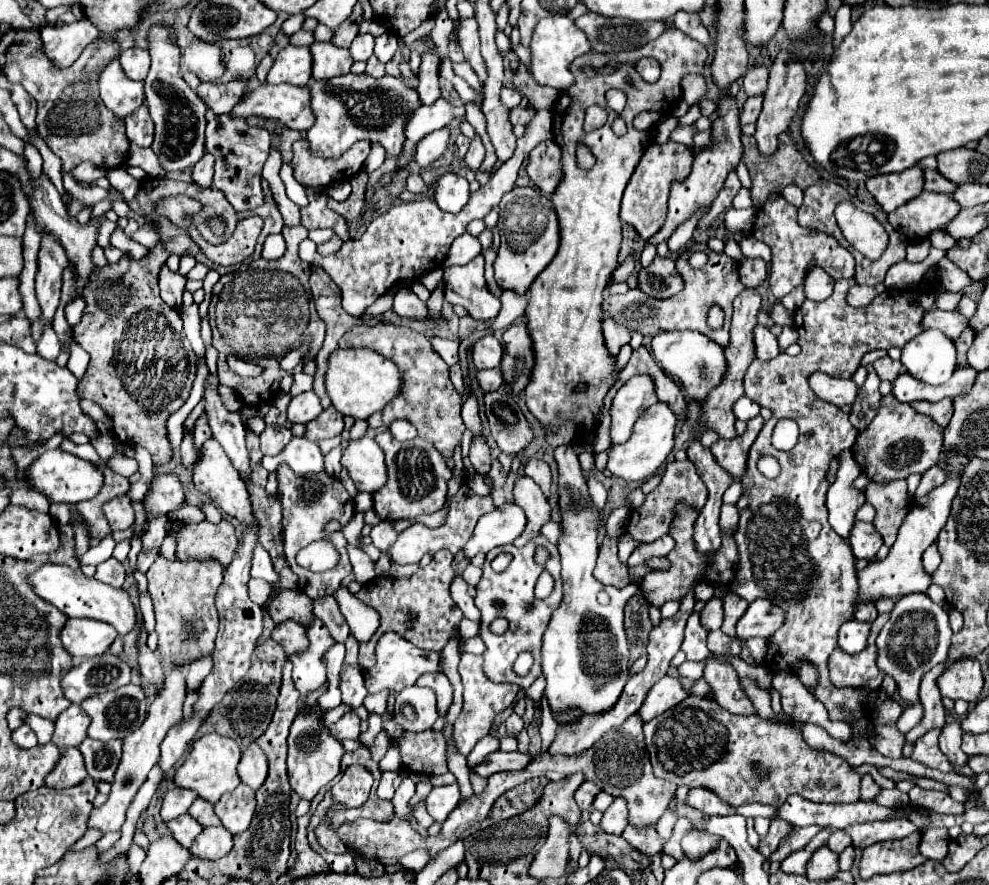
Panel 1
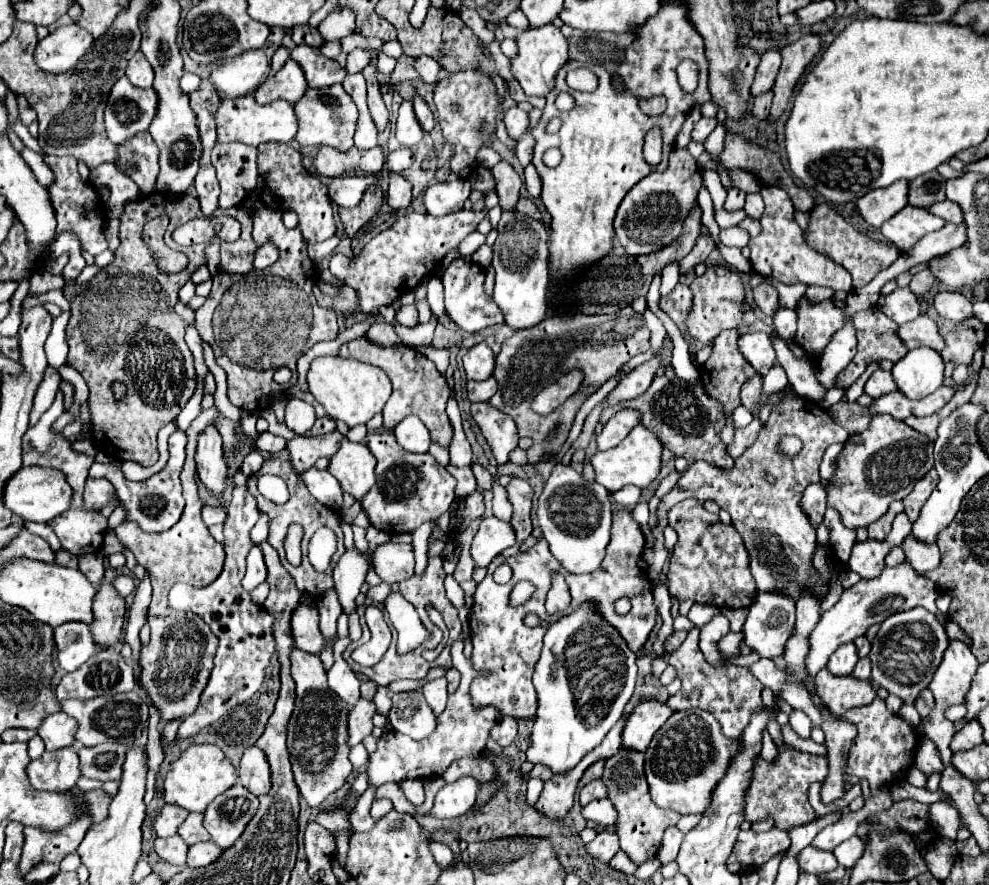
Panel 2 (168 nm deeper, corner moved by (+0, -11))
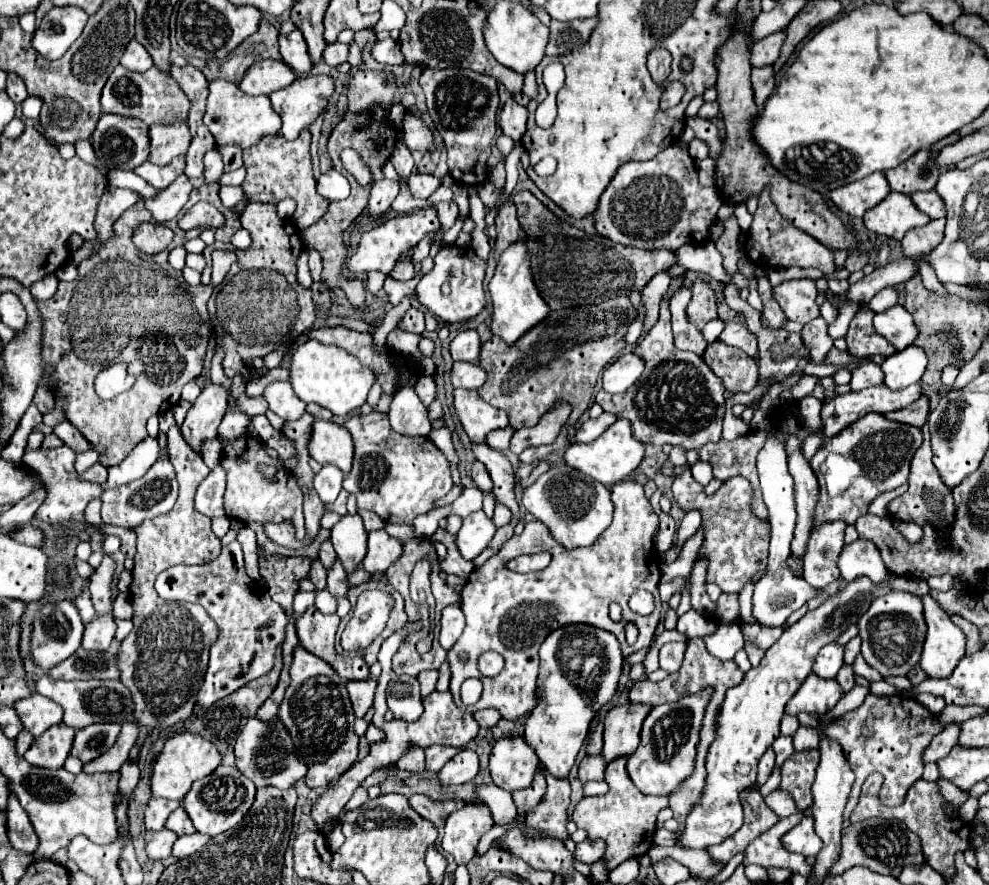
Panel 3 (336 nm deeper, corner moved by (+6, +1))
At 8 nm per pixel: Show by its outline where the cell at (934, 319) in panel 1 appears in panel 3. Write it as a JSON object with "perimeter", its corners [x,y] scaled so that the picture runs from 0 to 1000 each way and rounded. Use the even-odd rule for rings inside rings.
{"perimeter":[[[911,344],[887,355],[883,359],[883,366],[885,373],[895,380],[907,395],[921,391],[929,380],[929,371],[923,366],[923,357],[919,357],[919,353]]]}

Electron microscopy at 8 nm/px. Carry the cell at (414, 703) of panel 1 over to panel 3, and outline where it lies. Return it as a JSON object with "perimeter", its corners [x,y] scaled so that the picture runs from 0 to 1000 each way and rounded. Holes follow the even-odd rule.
{"perimeter":[[[399,764],[391,775],[391,798],[399,811],[418,816],[426,811],[428,795],[424,786],[424,771],[418,764]]]}

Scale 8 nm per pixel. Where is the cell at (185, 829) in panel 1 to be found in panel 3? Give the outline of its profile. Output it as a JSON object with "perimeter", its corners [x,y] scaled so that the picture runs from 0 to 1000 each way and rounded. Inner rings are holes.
{"perimeter":[[[169,936],[161,940],[149,940],[147,942],[147,954],[149,954],[149,965],[155,972],[167,972],[173,967],[173,958],[179,949],[177,940],[171,940]]]}

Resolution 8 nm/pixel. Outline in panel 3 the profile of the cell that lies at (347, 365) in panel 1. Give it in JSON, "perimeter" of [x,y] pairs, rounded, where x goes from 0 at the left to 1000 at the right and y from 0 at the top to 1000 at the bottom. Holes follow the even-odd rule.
{"perimeter":[[[310,384],[296,395],[294,402],[294,436],[306,454],[321,454],[333,461],[339,470],[351,470],[371,454],[371,445],[379,432],[377,418],[369,416],[357,400],[347,393],[337,393],[321,384]]]}

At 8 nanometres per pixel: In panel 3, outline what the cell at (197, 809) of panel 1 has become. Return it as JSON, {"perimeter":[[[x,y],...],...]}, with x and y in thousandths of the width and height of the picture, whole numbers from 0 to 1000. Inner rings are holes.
{"perimeter":[[[179,913],[173,922],[171,922],[171,927],[169,927],[169,931],[167,931],[171,938],[175,938],[175,940],[179,940],[179,945],[185,945],[185,942],[195,942],[197,940],[197,936],[195,936],[195,929],[191,927],[191,922],[187,922],[187,913]]]}

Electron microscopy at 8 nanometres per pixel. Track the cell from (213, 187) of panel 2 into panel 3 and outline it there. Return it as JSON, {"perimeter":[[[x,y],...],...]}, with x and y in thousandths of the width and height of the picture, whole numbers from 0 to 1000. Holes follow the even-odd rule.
{"perimeter":[[[211,169],[205,179],[205,185],[207,185],[207,208],[215,208],[215,206],[221,206],[223,197],[225,197],[225,183],[223,183],[223,176],[219,169]]]}

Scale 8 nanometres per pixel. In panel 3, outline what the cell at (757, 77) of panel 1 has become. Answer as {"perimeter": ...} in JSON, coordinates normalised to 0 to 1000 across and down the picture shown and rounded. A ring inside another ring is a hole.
{"perimeter":[[[784,36],[776,43],[769,43],[759,52],[759,75],[780,75],[788,66],[788,54],[794,45],[794,36]]]}

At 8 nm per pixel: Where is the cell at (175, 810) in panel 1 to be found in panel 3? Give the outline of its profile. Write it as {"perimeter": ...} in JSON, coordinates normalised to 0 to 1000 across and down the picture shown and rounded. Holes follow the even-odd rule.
{"perimeter":[[[153,902],[147,915],[147,933],[149,938],[163,938],[167,933],[167,927],[181,908],[177,904],[167,902]]]}

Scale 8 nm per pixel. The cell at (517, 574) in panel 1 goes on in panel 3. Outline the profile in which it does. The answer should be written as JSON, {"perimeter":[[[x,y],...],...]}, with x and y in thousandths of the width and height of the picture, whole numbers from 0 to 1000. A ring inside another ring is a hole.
{"perimeter":[[[630,542],[618,551],[618,565],[622,569],[620,590],[616,597],[602,610],[596,619],[571,621],[563,615],[551,592],[545,588],[531,592],[529,603],[513,610],[503,626],[498,626],[488,640],[480,642],[466,667],[466,689],[470,694],[470,712],[460,730],[454,734],[456,750],[456,784],[460,795],[470,805],[482,805],[488,800],[501,800],[511,814],[521,814],[529,807],[535,807],[541,800],[541,771],[545,741],[543,734],[551,719],[577,703],[594,703],[598,707],[620,714],[628,725],[628,737],[634,744],[636,739],[656,732],[666,696],[669,696],[669,679],[665,660],[668,646],[666,631],[658,615],[658,606],[666,592],[664,581],[660,579],[656,565],[650,558],[650,547],[640,542]],[[553,621],[557,624],[557,637],[547,646],[523,649],[513,644],[509,637],[525,626],[541,626]],[[644,667],[654,667],[662,673],[662,692],[656,696],[646,696],[634,685],[636,673]],[[626,680],[630,687],[630,698],[626,703],[616,698],[616,682]],[[640,701],[646,710],[646,721],[640,730],[632,725],[632,703]],[[501,734],[511,744],[511,753],[505,764],[490,766],[482,757],[484,739]],[[466,737],[472,737],[472,746],[464,744]],[[472,766],[484,766],[488,771],[486,791],[478,798],[470,798],[464,786],[464,777]]]}

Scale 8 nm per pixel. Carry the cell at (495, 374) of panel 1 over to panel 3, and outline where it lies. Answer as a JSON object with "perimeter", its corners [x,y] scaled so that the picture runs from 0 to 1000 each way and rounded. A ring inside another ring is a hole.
{"perimeter":[[[460,409],[456,418],[456,432],[460,438],[484,441],[490,434],[490,418],[480,409]]]}

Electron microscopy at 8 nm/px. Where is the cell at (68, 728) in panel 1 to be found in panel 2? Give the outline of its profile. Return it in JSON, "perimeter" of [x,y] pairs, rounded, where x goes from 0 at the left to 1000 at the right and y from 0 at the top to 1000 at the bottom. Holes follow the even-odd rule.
{"perimeter":[[[56,805],[43,811],[37,827],[43,834],[48,847],[60,847],[76,838],[76,823],[76,814],[72,814],[66,805]]]}

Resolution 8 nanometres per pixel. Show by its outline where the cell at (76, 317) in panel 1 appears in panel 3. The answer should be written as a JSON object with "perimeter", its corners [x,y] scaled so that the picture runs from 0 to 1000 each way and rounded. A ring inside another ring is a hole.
{"perimeter":[[[51,310],[46,314],[33,320],[31,322],[30,330],[36,339],[48,339],[52,337],[59,323],[59,316],[56,310]]]}

